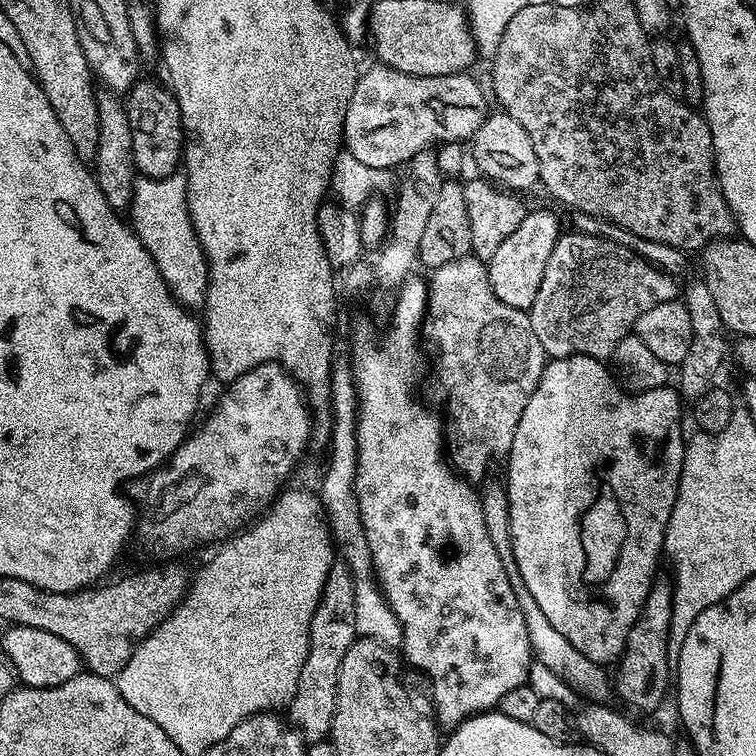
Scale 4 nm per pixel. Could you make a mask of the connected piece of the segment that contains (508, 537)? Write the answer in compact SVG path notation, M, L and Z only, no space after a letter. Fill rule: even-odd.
M490 485L485 492L481 493L481 504L483 506L483 521L486 524L486 532L493 543L495 550L498 552L502 566L506 572L507 581L510 582L512 591L515 594L515 601L519 610L523 614L523 620L526 622L527 637L530 638L531 650L533 657L546 666L546 670L554 670L554 674L558 674L558 678L562 678L562 682L566 682L572 687L573 693L580 692L588 702L604 702L611 697L614 692L613 685L610 683L608 676L603 667L594 663L590 658L586 658L582 654L582 650L574 650L574 646L570 646L570 642L566 642L566 638L562 638L562 634L558 634L558 630L554 630L554 626L547 621L546 614L539 609L538 602L534 596L530 594L530 590L526 588L525 582L522 580L521 572L518 570L516 559L512 550L512 535L510 534L509 522L509 502L507 491L500 485Z

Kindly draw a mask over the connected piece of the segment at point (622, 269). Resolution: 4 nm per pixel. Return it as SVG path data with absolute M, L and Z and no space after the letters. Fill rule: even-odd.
M575 230L565 231L558 238L554 251L550 253L550 262L546 262L546 274L542 274L542 286L538 286L538 298L534 298L534 302L528 312L528 317L534 326L534 334L538 334L538 342L542 342L542 350L545 357L593 356L595 360L604 360L611 357L617 342L635 329L638 318L642 318L642 314L646 314L646 310L651 310L652 307L658 306L662 302L670 302L677 299L676 284L672 280L675 279L669 273L663 272L661 268L656 268L653 264L649 264L639 254L632 252L629 248L623 248L621 244L615 244L601 236L587 236L584 232L577 232Z

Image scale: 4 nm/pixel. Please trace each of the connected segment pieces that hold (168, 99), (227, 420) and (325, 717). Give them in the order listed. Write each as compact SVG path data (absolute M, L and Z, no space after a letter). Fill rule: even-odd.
M141 78L126 93L126 107L130 122L132 153L137 173L161 180L181 167L186 143L184 124L180 121L180 107L171 87L156 80Z
M259 364L249 372L239 373L233 380L236 381L225 390L224 397L209 414L208 424L202 425L197 432L195 429L160 467L141 479L131 481L130 496L138 505L139 516L134 532L156 556L165 552L168 555L165 557L180 558L191 548L215 545L239 533L245 525L272 507L282 486L289 483L288 475L303 458L308 439L313 439L314 416L305 389L281 364Z
M343 562L333 563L314 610L314 618L310 618L306 662L302 662L296 692L286 708L287 719L308 742L323 741L332 730L338 702L338 670L342 666L342 658L346 658L346 650L350 650L358 638L354 624L354 584L348 566Z

